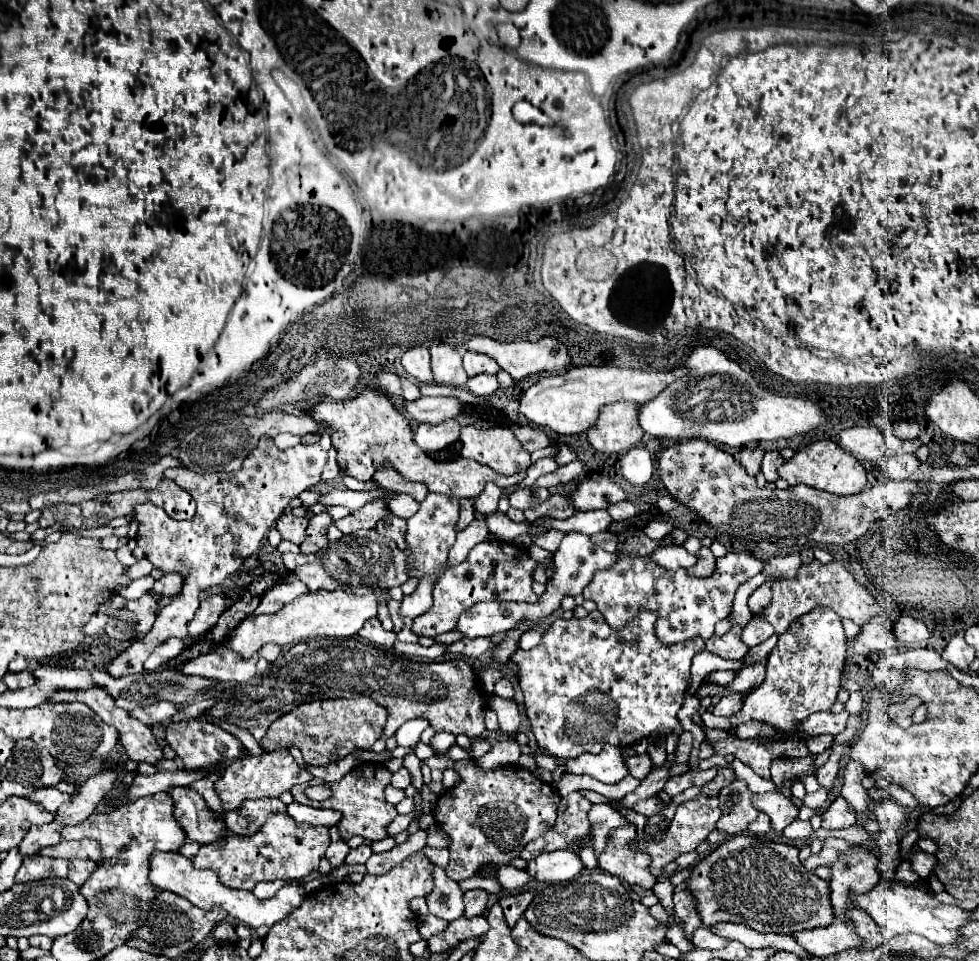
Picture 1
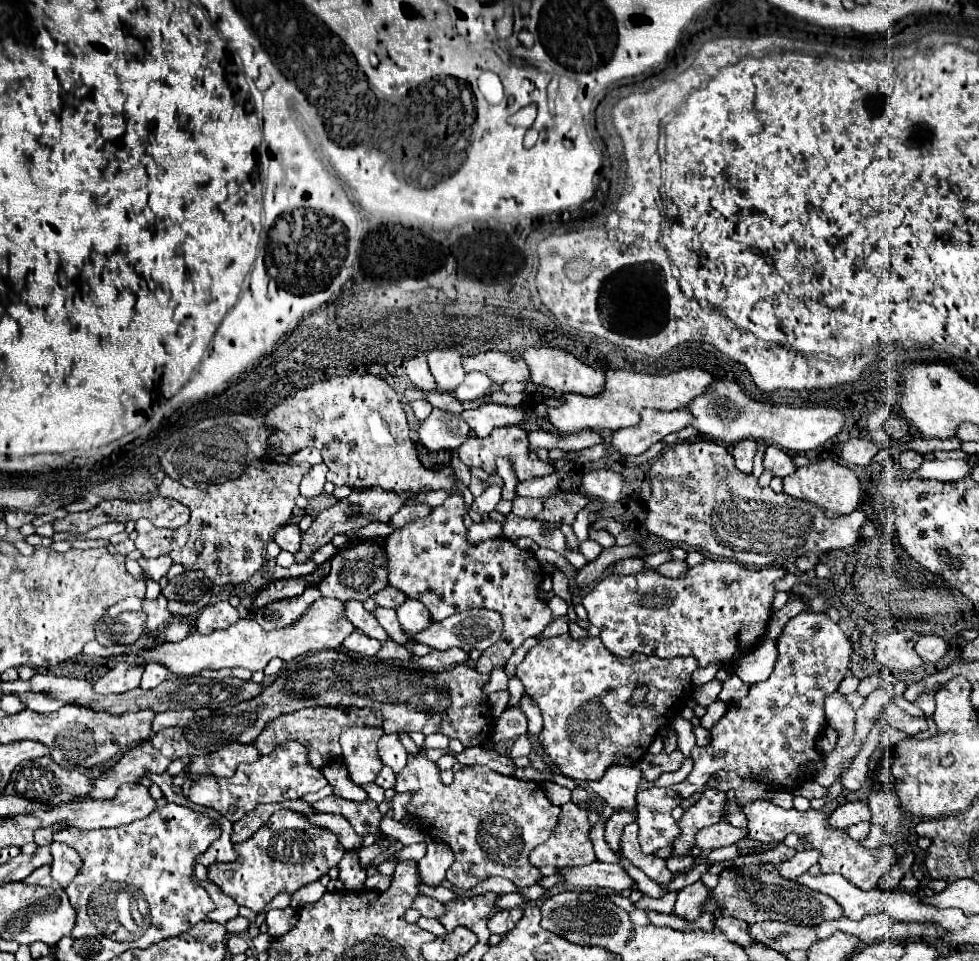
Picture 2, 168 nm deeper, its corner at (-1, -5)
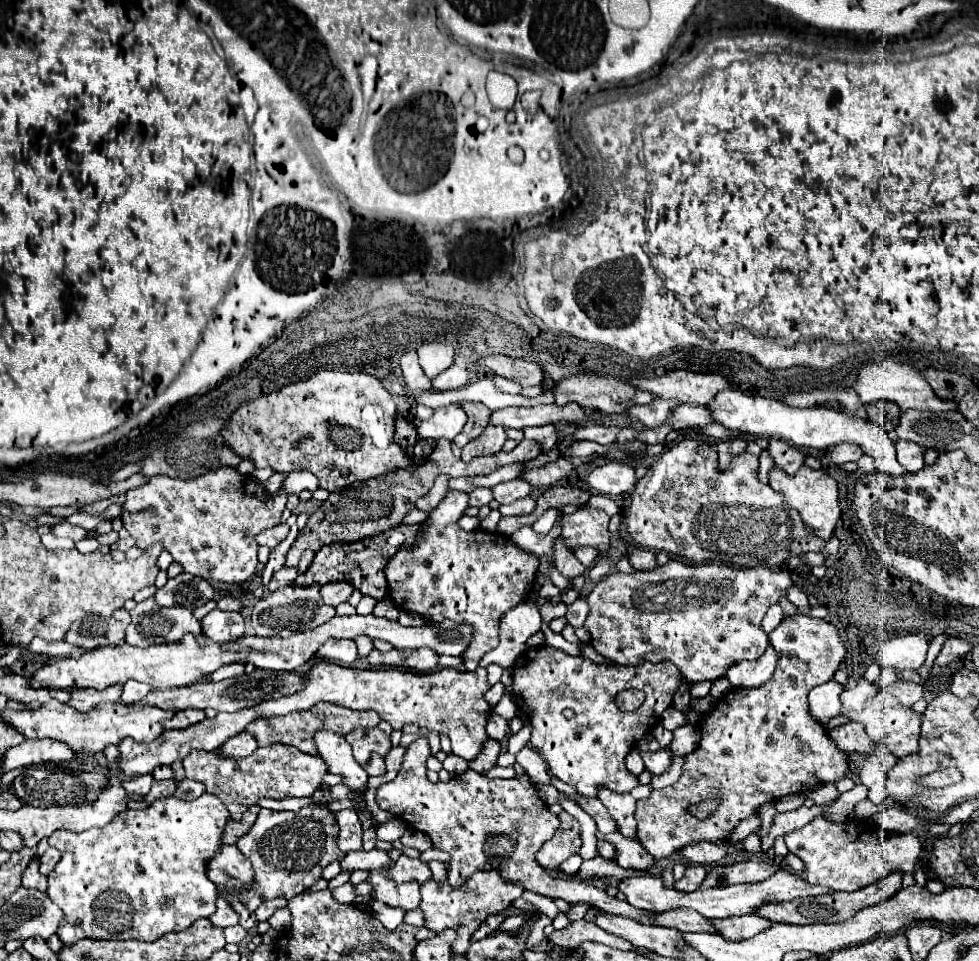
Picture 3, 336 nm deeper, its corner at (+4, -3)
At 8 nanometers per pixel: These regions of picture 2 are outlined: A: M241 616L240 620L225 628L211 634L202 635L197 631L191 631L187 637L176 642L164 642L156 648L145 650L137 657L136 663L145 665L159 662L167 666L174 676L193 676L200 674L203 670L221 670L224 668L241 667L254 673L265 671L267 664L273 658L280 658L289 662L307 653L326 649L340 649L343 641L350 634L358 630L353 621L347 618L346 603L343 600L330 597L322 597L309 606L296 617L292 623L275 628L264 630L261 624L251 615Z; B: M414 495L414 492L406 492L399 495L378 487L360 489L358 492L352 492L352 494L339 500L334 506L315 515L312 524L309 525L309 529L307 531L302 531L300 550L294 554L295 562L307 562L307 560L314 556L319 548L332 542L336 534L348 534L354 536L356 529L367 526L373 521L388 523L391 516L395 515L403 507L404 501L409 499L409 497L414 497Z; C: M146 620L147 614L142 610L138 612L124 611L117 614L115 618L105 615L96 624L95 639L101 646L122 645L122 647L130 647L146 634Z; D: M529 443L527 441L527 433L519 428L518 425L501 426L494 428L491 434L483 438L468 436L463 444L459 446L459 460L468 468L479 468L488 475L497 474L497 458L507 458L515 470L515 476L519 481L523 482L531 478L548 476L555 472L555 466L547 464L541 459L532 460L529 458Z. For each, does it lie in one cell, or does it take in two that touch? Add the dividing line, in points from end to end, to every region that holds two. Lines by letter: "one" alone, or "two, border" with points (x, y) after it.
A: one
B: one
C: one
D: one

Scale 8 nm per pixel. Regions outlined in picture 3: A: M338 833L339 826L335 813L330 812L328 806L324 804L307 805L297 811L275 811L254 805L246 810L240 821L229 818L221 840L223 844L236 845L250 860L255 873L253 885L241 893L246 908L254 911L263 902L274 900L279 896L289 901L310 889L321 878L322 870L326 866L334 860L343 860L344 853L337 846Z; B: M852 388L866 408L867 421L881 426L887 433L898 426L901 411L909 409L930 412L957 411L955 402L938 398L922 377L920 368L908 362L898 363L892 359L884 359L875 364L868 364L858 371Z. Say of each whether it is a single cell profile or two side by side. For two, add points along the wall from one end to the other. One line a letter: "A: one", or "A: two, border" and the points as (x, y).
A: two, border (261, 808), (257, 812), (249, 830), (236, 844)
B: two, border (864, 405), (878, 399), (888, 399), (900, 411)

